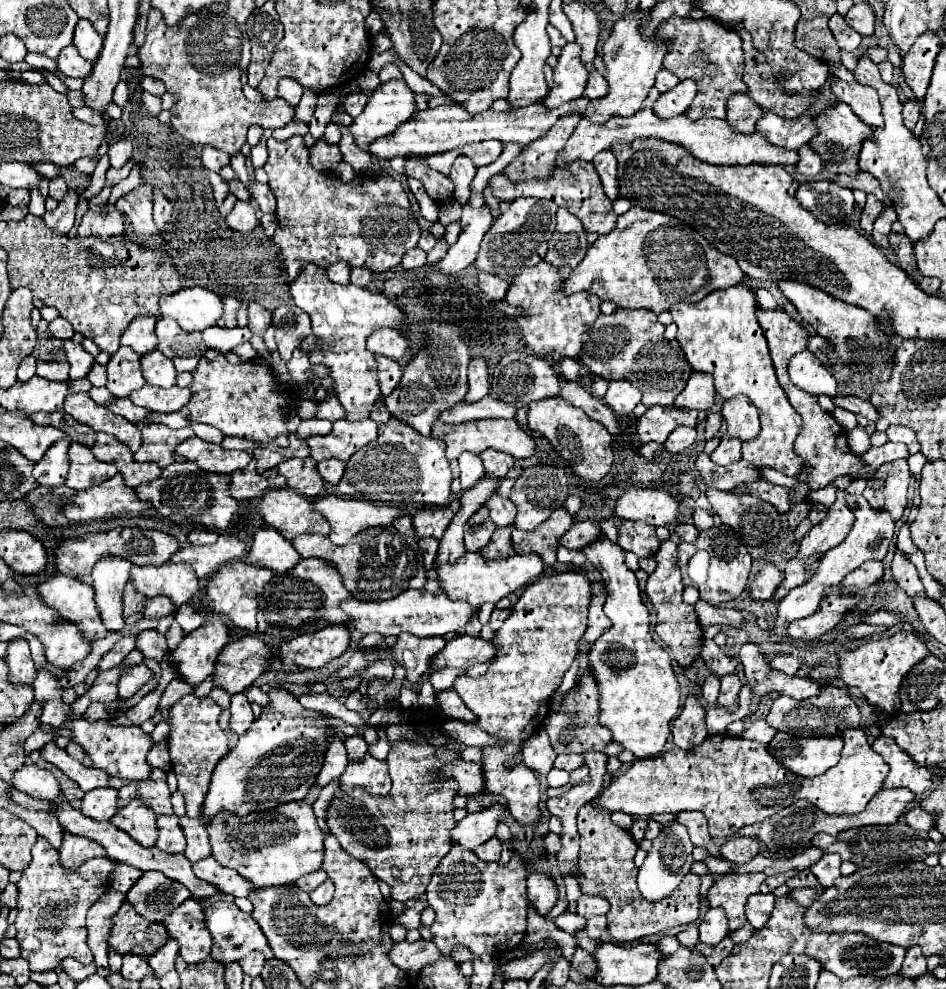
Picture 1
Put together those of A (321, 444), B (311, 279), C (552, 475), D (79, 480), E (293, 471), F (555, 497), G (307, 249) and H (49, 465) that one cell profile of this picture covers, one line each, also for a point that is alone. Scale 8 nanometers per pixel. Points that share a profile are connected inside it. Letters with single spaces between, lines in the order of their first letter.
A
B
C F
D
E
G
H

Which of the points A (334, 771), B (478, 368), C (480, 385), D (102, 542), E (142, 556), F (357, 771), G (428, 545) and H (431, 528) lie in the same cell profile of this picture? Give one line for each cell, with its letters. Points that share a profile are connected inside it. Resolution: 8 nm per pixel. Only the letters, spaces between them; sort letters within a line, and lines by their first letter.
A
B C
D E
F
G
H

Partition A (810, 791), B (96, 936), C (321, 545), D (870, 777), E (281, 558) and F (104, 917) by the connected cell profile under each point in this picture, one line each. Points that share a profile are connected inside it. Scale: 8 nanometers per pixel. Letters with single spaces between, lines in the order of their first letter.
A D
B F
C
E

